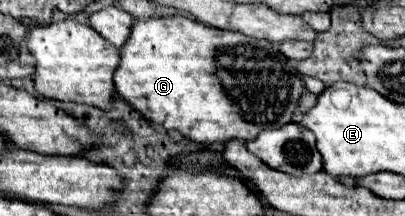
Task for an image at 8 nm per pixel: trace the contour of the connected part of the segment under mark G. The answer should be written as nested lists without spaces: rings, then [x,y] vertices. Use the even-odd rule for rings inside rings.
[[[170,16],[170,18],[150,18],[150,20],[136,20],[132,26],[132,34],[128,38],[128,42],[122,48],[120,54],[120,66],[114,72],[114,84],[116,84],[116,92],[134,108],[138,110],[146,120],[150,120],[152,124],[160,124],[166,130],[178,130],[184,138],[200,142],[200,144],[212,144],[212,142],[228,142],[228,140],[254,140],[262,130],[274,130],[280,128],[288,122],[292,122],[298,104],[300,104],[300,96],[302,92],[306,92],[306,86],[302,86],[302,76],[296,70],[296,62],[292,62],[290,58],[286,58],[280,50],[278,44],[266,42],[266,40],[254,40],[248,36],[242,36],[240,32],[228,32],[228,30],[218,30],[206,24],[200,24],[196,20],[190,20],[186,16]]]

